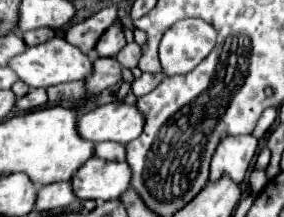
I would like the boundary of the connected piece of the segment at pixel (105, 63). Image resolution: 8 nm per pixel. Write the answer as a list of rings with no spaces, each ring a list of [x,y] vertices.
[[[97,58],[93,64],[93,74],[87,78],[87,90],[101,94],[105,88],[121,80],[121,64],[117,58]]]

